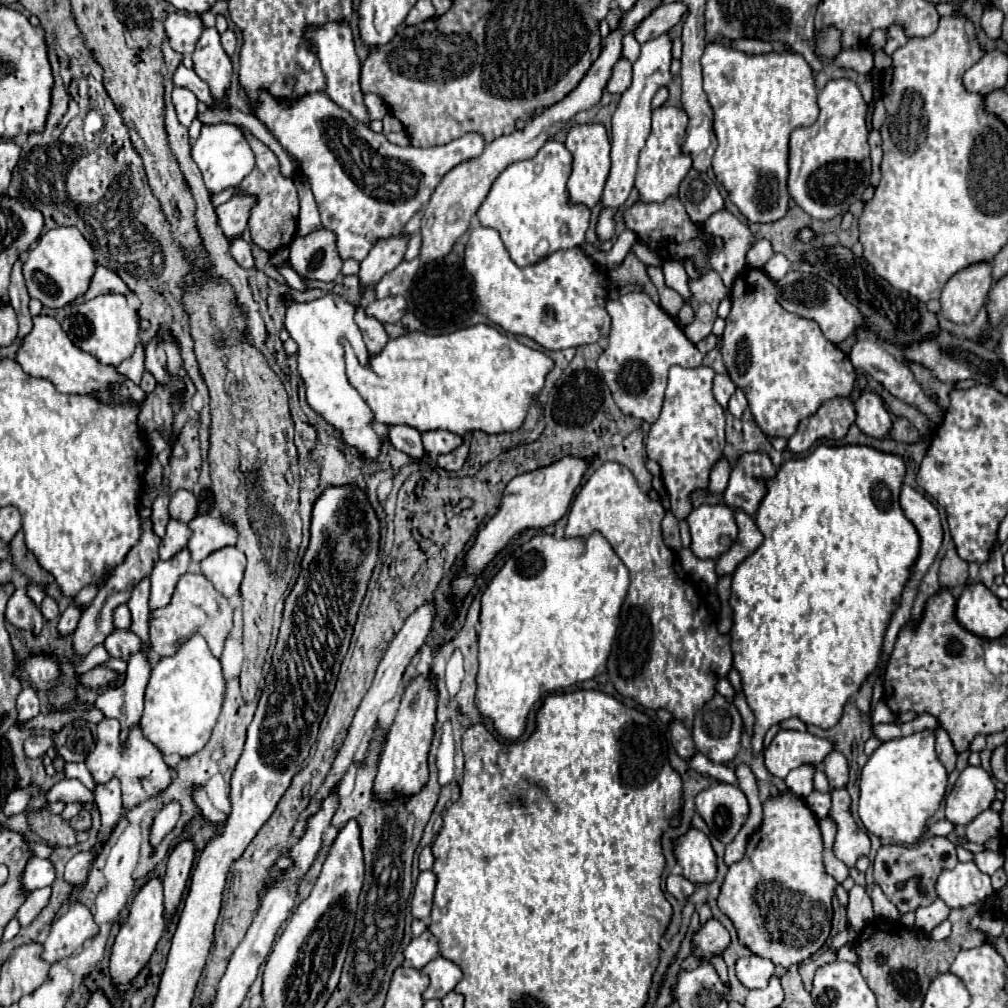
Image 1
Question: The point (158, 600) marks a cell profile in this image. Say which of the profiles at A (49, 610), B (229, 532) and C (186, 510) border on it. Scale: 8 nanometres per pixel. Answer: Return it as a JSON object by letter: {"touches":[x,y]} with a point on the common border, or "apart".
{"A":"apart","B":{"touches":[190,555]},"C":"apart"}

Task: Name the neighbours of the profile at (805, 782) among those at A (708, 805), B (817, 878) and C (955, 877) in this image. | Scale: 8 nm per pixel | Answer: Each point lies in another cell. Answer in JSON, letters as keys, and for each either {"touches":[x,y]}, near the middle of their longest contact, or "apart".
{"A":"apart","B":{"touches":[797,795]},"C":"apart"}

